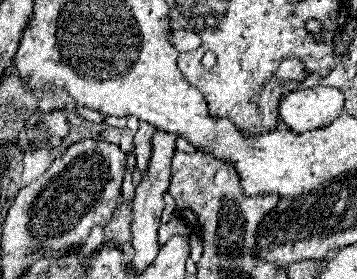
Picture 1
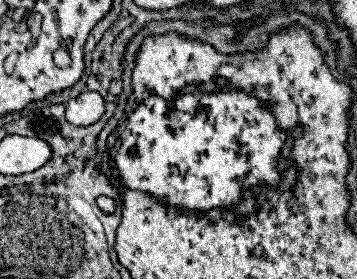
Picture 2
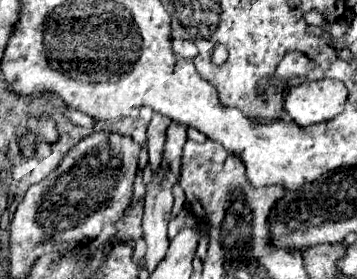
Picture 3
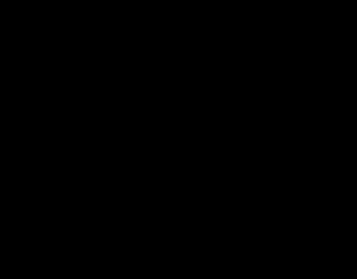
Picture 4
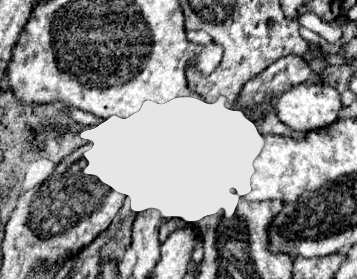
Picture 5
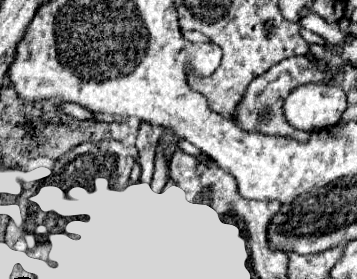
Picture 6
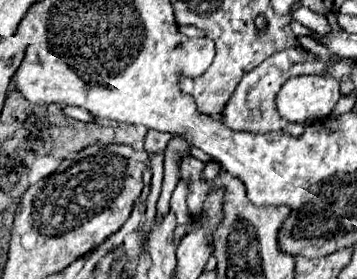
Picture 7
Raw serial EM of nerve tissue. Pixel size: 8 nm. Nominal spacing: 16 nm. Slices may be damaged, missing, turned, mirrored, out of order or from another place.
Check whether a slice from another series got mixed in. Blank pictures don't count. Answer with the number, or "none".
2

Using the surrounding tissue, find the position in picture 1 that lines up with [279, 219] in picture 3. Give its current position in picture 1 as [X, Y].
[270, 230]

